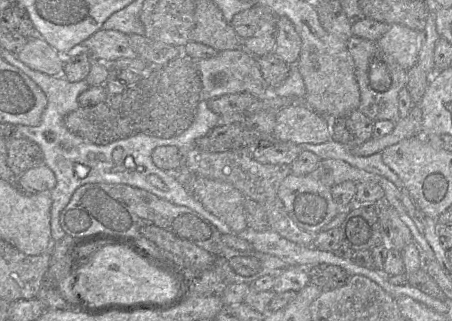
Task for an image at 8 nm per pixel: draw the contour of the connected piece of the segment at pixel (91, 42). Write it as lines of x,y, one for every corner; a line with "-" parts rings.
101,29
85,40
84,46
92,57
105,63
138,57
130,46
129,36
121,31

